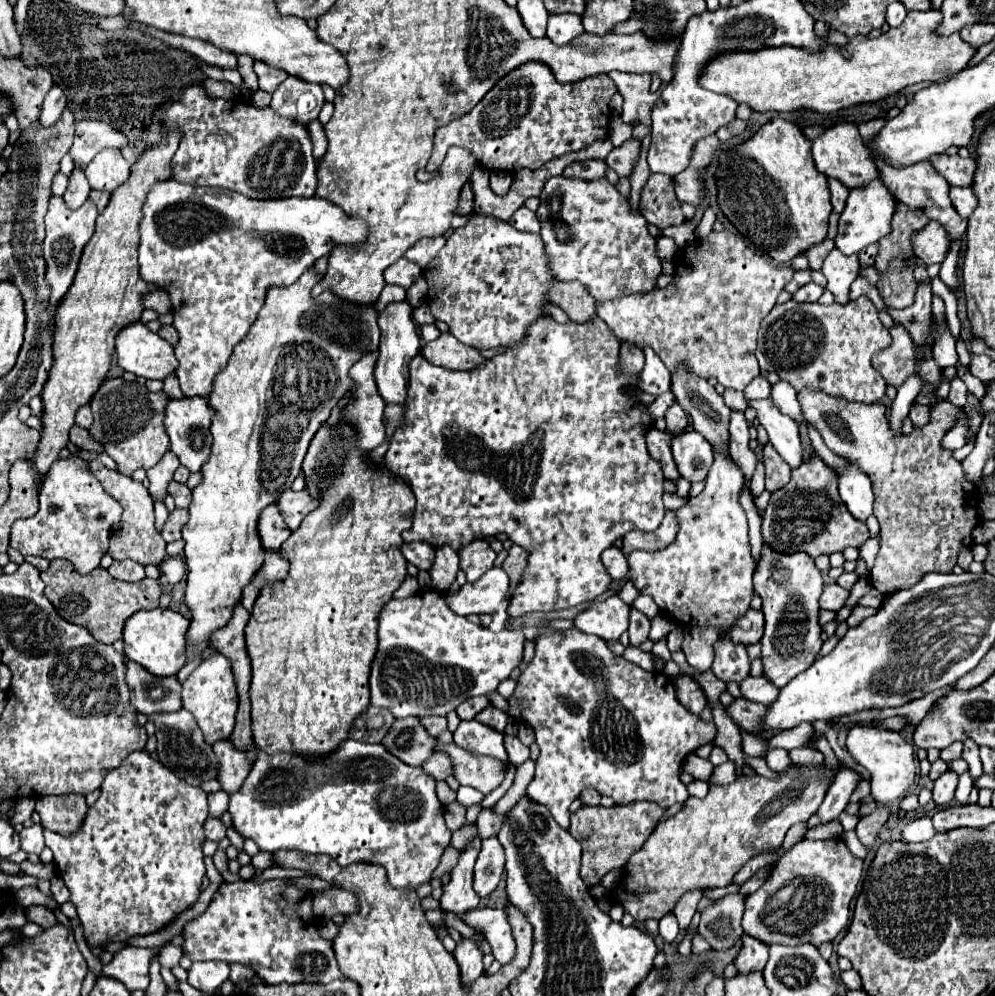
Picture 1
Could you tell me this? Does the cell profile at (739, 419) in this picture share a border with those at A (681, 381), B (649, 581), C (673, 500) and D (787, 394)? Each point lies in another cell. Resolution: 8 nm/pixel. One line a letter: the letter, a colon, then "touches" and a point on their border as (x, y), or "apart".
A: touches (728, 431)
B: touches (737, 466)
C: apart
D: apart

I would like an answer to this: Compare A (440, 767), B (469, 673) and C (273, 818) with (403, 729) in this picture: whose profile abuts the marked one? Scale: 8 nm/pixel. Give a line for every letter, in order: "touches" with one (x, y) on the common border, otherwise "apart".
A: touches (428, 759)
B: touches (408, 716)
C: touches (398, 758)

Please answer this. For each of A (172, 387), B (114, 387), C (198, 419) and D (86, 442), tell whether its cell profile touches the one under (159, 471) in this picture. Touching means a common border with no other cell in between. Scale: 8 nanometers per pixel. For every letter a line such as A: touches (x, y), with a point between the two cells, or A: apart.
A: apart
B: touches (157, 460)
C: touches (176, 456)
D: apart

